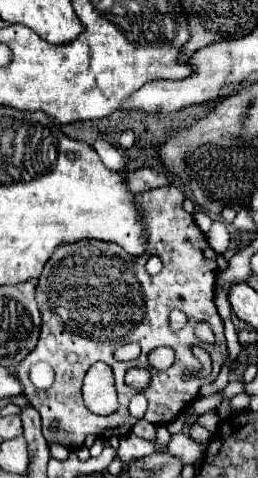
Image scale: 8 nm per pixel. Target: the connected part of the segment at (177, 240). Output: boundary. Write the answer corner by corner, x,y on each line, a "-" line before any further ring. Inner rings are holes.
168,185
168,187
160,187
160,189
150,189
150,191
138,193
136,199
144,207
144,219
142,221
144,221
144,225
148,229
148,253
158,255
162,259
162,263
164,263
164,267
162,267
160,273
150,275
146,271
146,261
148,261
146,255
144,257
132,257
122,247
114,245
114,243
78,241
78,243
62,245
62,247
56,249
56,253
44,265
44,271
42,271
42,275
38,279
38,285
36,285
36,301
38,301
40,313
42,313
42,331
40,331
40,339
38,339
36,349
20,363
20,367
16,371
16,377
22,383
22,393
28,395
28,401
42,415
42,433
44,433
44,439
48,443
60,443
60,445
64,445
70,451
80,449
84,445
84,441
86,441
88,435
94,435
94,437
112,437
112,435
124,437
124,435
130,433
132,425
138,419
132,417
130,411
128,411
128,403
130,403
130,399
136,393
132,387
128,387
124,383
124,375
126,375
128,369
132,369
132,367
144,367
144,369
150,371
152,383
150,383
150,387
144,389
144,395
148,399
148,409
144,413
144,419
150,421
150,423
156,423
156,425
164,425
164,423
174,421
176,415
180,411
184,411
190,405
190,401
196,399
200,383
212,383
218,377
218,373
220,373
220,369
224,365
228,365
230,369
236,369
236,365
238,365
238,361
230,361
228,359
226,337
224,337
224,321
218,315
216,305
214,305
214,283
216,283
216,267
218,267
216,265
216,255
214,255
214,249
208,245
206,235
194,223
194,217
188,211
184,211
184,207
182,207
182,203
186,199
184,193
178,187
-
172,309
180,309
180,311
184,311
188,315
186,327
182,331
178,331
178,333
172,333
170,327
168,327
168,315
170,315
-
202,321
206,321
212,327
214,337
216,337
216,345
208,345
208,343
202,343
202,341
196,339
194,329
-
130,341
142,345
140,357
136,361
128,361
128,363
114,361
112,359
114,347
122,345
122,343
130,343
-
190,343
196,343
198,347
206,349
210,353
210,357
212,357
214,373
210,373
204,379
198,379
196,373
194,373
194,377
186,377
186,371
200,371
202,369
202,363
190,351
-
162,345
170,345
176,351
176,361
174,361
174,365
170,369
156,371
148,363
148,353
154,351
154,349
158,349
158,347
162,347
-
36,361
52,363
52,367
56,371
56,381
46,391
36,389
30,383
30,379
28,379
30,365
36,363
-
96,361
104,361
106,365
110,365
112,371
114,371
114,377
116,377
116,391
118,391
120,407
110,417
98,417
98,415
90,413
88,407
82,401
82,379
84,379
86,371

